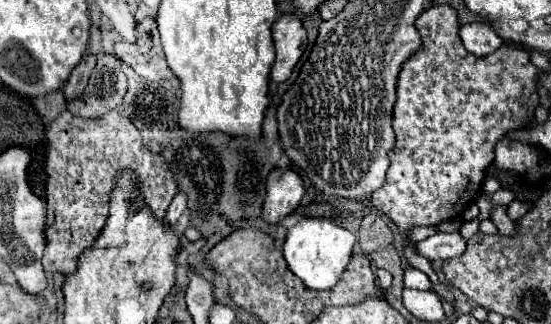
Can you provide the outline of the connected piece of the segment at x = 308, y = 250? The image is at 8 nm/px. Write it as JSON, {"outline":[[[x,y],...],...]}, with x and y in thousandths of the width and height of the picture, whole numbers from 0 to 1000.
{"outline":[[[554,673],[543,691],[535,691],[521,741],[514,753],[517,772],[517,802],[525,815],[525,833],[564,895],[597,895],[604,889],[619,846],[626,840],[630,815],[637,809],[641,790],[641,759],[648,747],[648,728],[601,679],[583,679],[583,673]]]}

